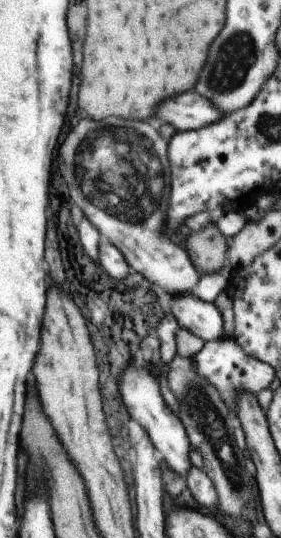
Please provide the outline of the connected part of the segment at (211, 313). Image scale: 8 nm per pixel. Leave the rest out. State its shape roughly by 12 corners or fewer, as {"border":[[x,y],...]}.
{"border":[[191,292],[171,296],[179,327],[204,342],[224,337],[213,302]]}

